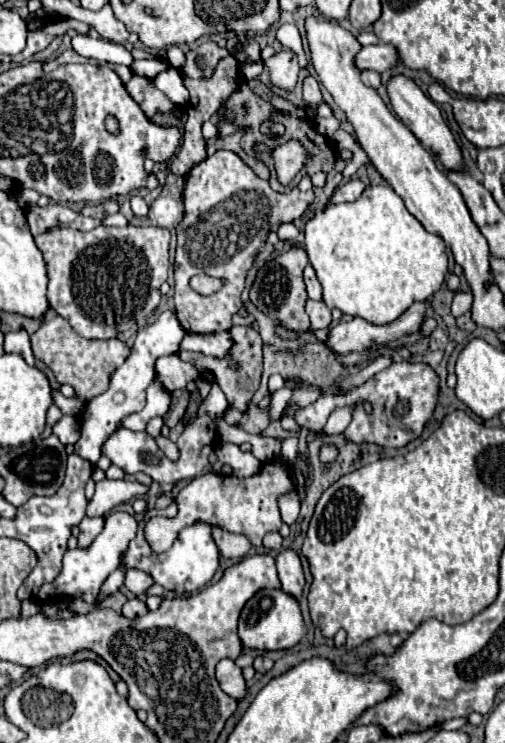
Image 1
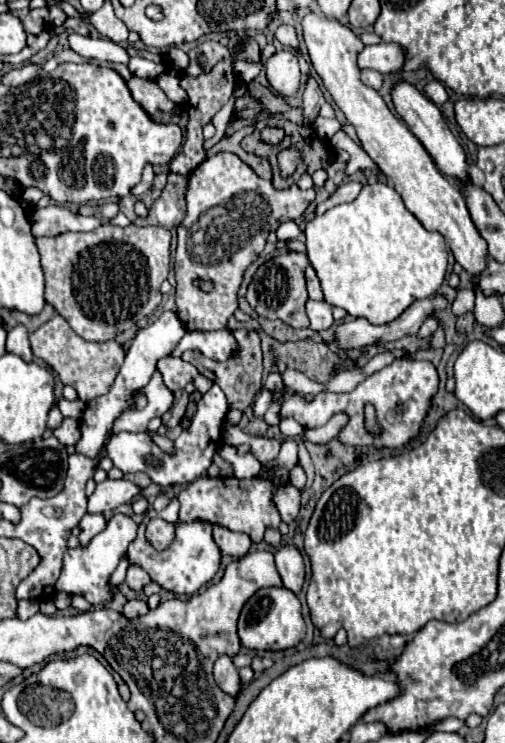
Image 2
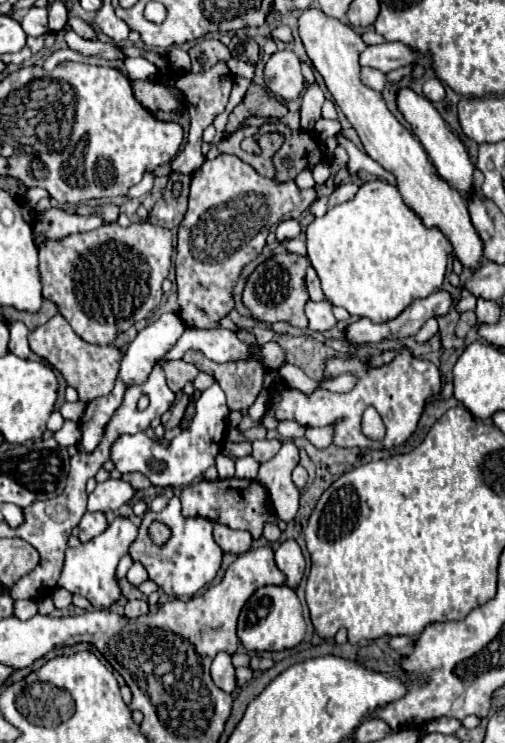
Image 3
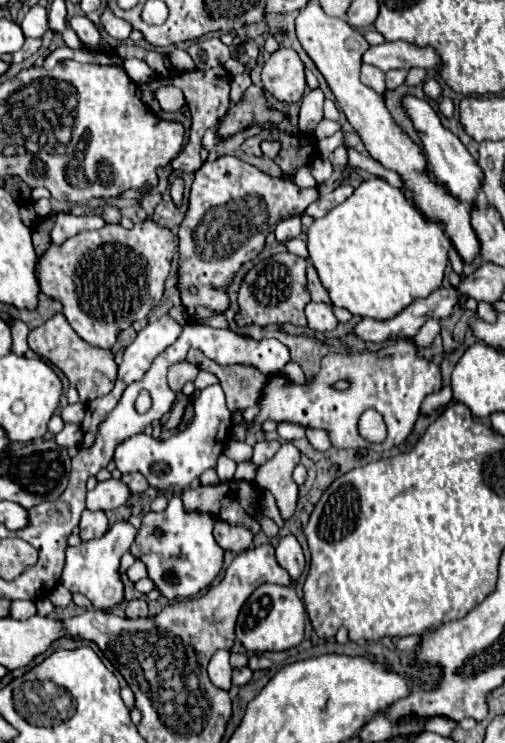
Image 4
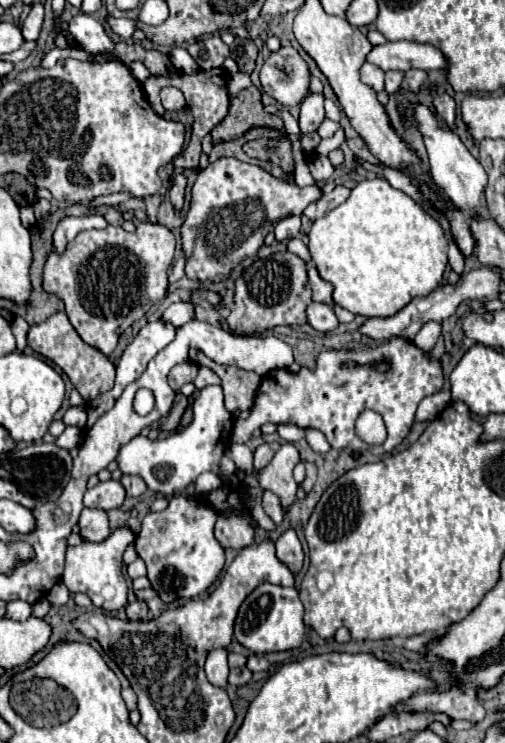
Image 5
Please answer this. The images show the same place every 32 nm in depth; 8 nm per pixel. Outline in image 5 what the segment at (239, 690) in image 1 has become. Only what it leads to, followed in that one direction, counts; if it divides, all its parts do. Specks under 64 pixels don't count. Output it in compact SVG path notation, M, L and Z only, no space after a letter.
M212 650L208 652L206 656L206 664L204 664L204 670L206 670L206 676L212 684L224 688L228 684L228 662L226 662L226 656L228 652L226 650Z

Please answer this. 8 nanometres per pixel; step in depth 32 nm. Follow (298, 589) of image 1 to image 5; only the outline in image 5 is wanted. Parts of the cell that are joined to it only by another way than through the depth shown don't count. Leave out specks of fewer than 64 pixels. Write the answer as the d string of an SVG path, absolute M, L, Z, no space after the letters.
M292 528L282 532L280 538L276 540L276 554L284 564L290 566L290 570L294 574L300 572L304 552L302 552L302 544L300 544L300 540L298 540L298 536L296 536L296 532Z

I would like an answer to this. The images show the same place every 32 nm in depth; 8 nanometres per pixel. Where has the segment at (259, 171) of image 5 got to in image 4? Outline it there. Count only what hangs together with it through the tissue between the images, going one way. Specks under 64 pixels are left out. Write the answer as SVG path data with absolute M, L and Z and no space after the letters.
M220 156L214 162L206 162L194 178L190 192L190 206L184 222L180 224L180 290L182 302L190 312L190 318L196 320L196 306L208 306L214 312L224 312L228 308L228 296L224 286L232 282L234 272L248 260L256 258L264 248L266 236L276 228L276 224L290 216L302 216L302 212L318 200L318 188L298 188L288 178L272 178L258 170L252 164L238 160L236 156Z

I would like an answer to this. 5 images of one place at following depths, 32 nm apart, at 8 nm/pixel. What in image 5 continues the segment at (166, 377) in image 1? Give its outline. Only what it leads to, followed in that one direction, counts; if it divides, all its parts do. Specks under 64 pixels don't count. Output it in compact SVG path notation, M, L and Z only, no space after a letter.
M184 362L184 364L174 366L174 368L170 370L170 386L178 392L184 384L194 382L196 372L198 372L198 366L192 364L192 362Z

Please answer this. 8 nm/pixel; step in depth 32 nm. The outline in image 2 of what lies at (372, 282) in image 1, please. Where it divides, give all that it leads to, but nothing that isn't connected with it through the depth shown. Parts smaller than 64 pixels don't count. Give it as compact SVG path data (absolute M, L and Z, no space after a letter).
M388 184L362 186L354 202L338 204L316 216L306 224L304 234L324 300L344 308L354 318L362 316L372 324L386 324L414 300L432 296L444 282L448 264L444 236L428 232Z

